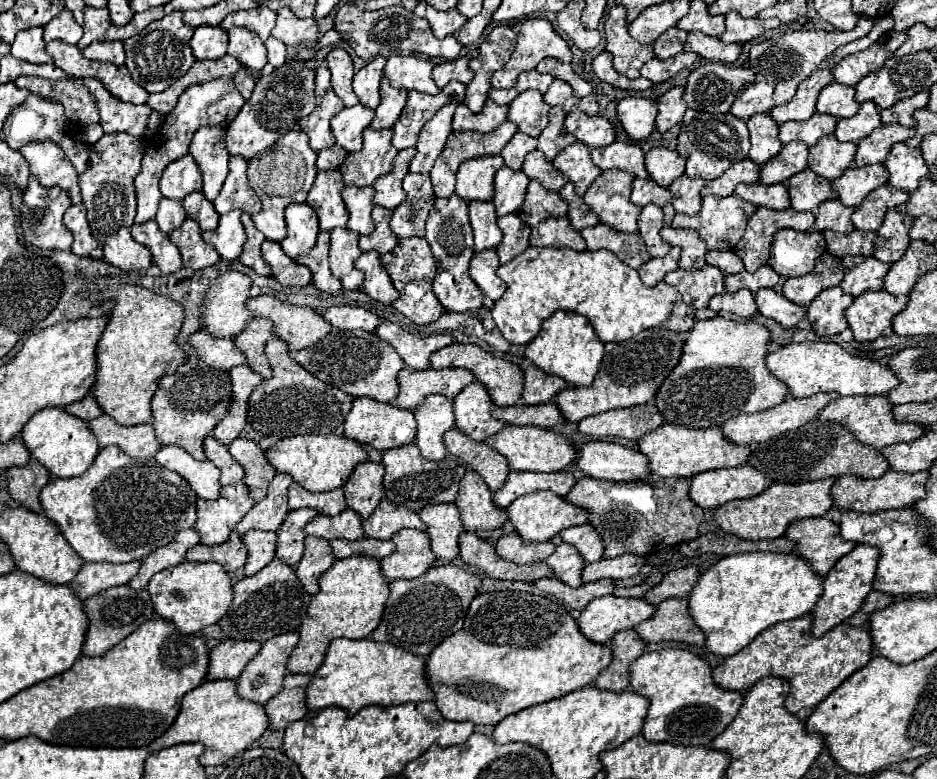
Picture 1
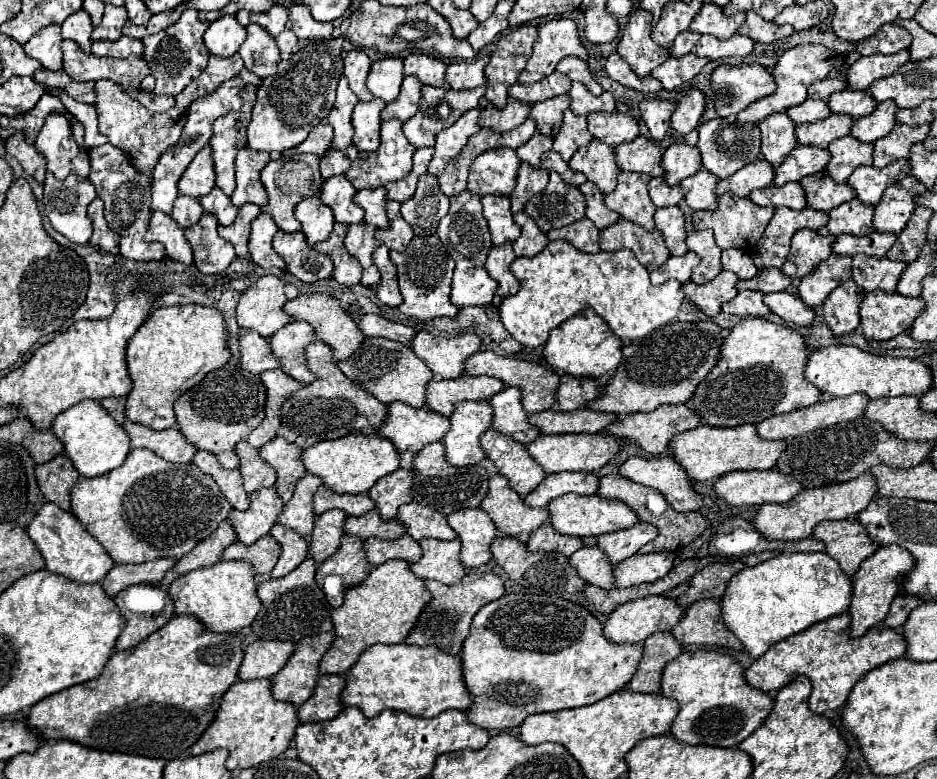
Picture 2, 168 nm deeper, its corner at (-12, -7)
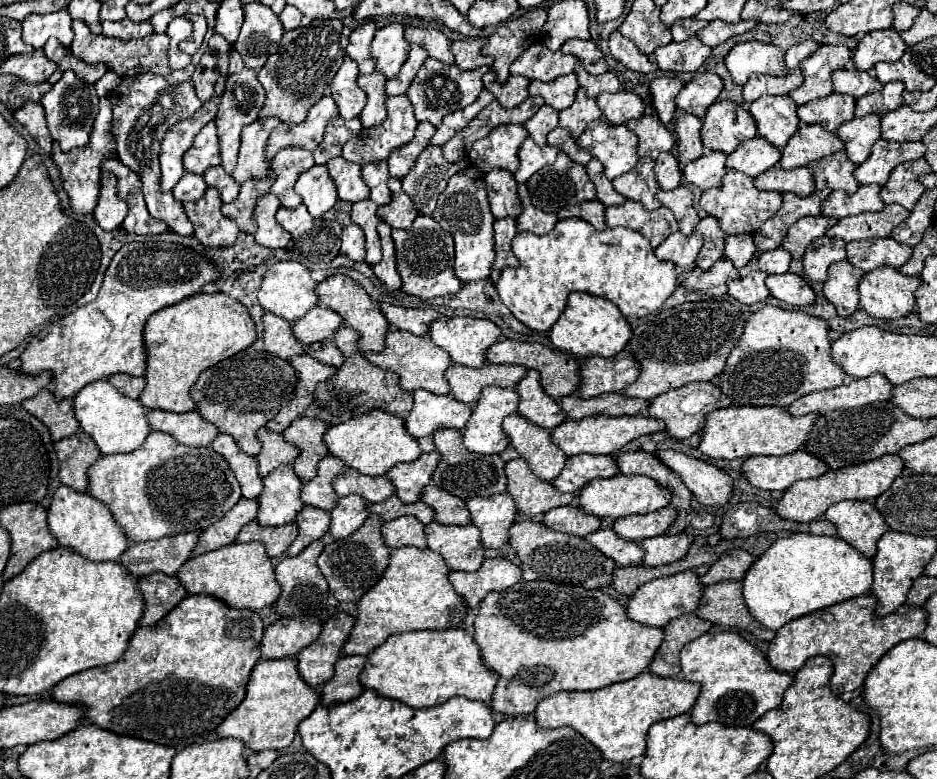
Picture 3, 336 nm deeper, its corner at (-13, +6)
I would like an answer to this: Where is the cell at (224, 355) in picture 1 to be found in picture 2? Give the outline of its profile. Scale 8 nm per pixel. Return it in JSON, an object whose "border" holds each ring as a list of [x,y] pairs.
{"border":[[[244,330],[238,338],[240,344],[240,368],[248,370],[250,374],[260,374],[264,370],[278,368],[278,360],[272,356],[268,348],[268,340],[256,332]]]}

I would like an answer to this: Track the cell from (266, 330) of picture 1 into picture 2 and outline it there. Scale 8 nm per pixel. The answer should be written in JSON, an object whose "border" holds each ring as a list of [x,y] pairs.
{"border":[[[298,320],[290,322],[288,326],[284,326],[282,330],[278,330],[268,338],[274,358],[278,358],[280,362],[280,370],[284,370],[284,374],[288,374],[290,378],[296,378],[304,386],[314,380],[312,372],[304,362],[304,348],[314,340],[316,336],[312,326]]]}

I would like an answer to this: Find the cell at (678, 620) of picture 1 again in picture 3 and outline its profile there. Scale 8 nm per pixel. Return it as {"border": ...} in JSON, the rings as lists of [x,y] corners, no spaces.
{"border":[[[723,581],[703,589],[701,605],[697,607],[697,617],[707,619],[725,629],[741,629],[753,633],[757,639],[771,641],[775,631],[765,629],[745,607],[745,597],[741,581]]]}

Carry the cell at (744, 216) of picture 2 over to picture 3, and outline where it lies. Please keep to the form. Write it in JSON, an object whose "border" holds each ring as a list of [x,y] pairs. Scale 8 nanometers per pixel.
{"border":[[[727,171],[723,177],[723,185],[719,189],[709,189],[701,195],[701,207],[719,219],[721,229],[727,235],[737,235],[737,233],[755,233],[769,217],[773,217],[777,213],[777,209],[781,207],[781,193],[773,193],[773,191],[759,191],[753,185],[751,177],[745,177],[739,171]]]}

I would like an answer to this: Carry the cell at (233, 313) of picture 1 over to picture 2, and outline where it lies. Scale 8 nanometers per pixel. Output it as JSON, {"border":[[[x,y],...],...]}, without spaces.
{"border":[[[262,276],[248,290],[244,290],[244,294],[240,294],[236,322],[240,328],[254,330],[268,338],[292,322],[292,318],[282,312],[286,300],[284,282],[276,276]]]}

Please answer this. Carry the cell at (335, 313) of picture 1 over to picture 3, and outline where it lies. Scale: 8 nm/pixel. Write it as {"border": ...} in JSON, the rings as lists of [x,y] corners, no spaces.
{"border":[[[381,303],[381,311],[395,329],[405,329],[413,335],[427,335],[431,321],[439,319],[439,311],[435,309],[407,309],[391,303]]]}

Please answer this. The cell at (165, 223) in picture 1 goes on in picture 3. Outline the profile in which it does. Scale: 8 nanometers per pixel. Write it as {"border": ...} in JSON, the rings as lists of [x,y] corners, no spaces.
{"border":[[[185,173],[181,177],[181,181],[173,187],[173,197],[177,197],[177,201],[187,203],[187,201],[197,201],[203,193],[205,193],[207,185],[203,175],[197,173]]]}

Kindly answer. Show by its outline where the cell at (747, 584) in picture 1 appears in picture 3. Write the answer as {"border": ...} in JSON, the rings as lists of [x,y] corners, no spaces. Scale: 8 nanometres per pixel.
{"border":[[[795,533],[777,539],[747,571],[743,579],[743,595],[751,615],[767,629],[781,629],[785,623],[865,595],[873,585],[873,565],[863,553],[841,537]]]}

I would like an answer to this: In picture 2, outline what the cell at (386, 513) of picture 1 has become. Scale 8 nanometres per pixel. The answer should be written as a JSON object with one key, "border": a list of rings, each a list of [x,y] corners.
{"border":[[[404,504],[398,510],[396,520],[406,528],[406,534],[414,540],[422,538],[438,538],[438,540],[454,540],[456,532],[448,526],[446,516],[436,510],[424,508],[420,504]]]}

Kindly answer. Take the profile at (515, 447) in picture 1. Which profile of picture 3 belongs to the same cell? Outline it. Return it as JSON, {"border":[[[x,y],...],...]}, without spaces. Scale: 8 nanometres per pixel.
{"border":[[[597,415],[597,417],[585,417],[585,419],[567,419],[565,423],[561,423],[557,429],[553,429],[551,439],[557,441],[555,445],[559,445],[569,457],[571,455],[579,455],[579,453],[591,453],[591,455],[611,455],[615,451],[619,451],[623,445],[627,445],[629,441],[641,437],[641,435],[649,435],[649,433],[657,433],[663,431],[665,423],[647,415],[633,415],[633,417],[605,417],[605,415]]]}

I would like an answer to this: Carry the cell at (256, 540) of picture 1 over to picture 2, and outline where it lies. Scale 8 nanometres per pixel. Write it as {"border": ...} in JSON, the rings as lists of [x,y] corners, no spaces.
{"border":[[[278,524],[270,530],[270,536],[280,544],[282,552],[280,552],[280,558],[274,566],[274,570],[270,572],[272,578],[282,578],[286,576],[288,572],[292,572],[302,560],[306,560],[306,550],[308,550],[308,542],[298,536],[296,532],[292,532],[290,528]]]}

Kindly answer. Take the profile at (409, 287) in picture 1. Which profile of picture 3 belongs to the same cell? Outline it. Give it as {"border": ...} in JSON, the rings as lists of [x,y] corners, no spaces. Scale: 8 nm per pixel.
{"border":[[[419,215],[409,231],[393,231],[393,241],[397,249],[397,271],[403,279],[403,291],[417,295],[421,299],[433,299],[439,295],[457,293],[461,289],[461,281],[457,281],[453,273],[453,237],[439,227],[439,223],[429,215]]]}

